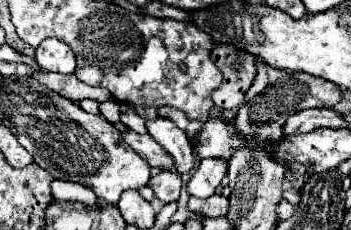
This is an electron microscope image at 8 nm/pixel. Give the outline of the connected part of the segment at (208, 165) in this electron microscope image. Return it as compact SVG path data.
M201 159L197 171L193 173L187 191L195 197L211 197L215 187L227 175L227 161L225 159Z

